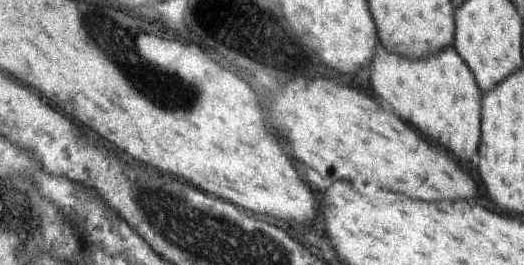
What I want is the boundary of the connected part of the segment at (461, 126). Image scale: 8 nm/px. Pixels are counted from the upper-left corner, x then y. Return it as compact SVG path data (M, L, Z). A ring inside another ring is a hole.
M380 46L376 54L376 68L372 60L372 86L374 94L388 102L394 112L402 116L402 120L410 122L420 132L448 148L458 160L468 162L478 152L482 140L480 120L484 92L480 90L473 70L454 46L444 48L438 56L422 60L410 60L398 54L390 56L390 52Z

